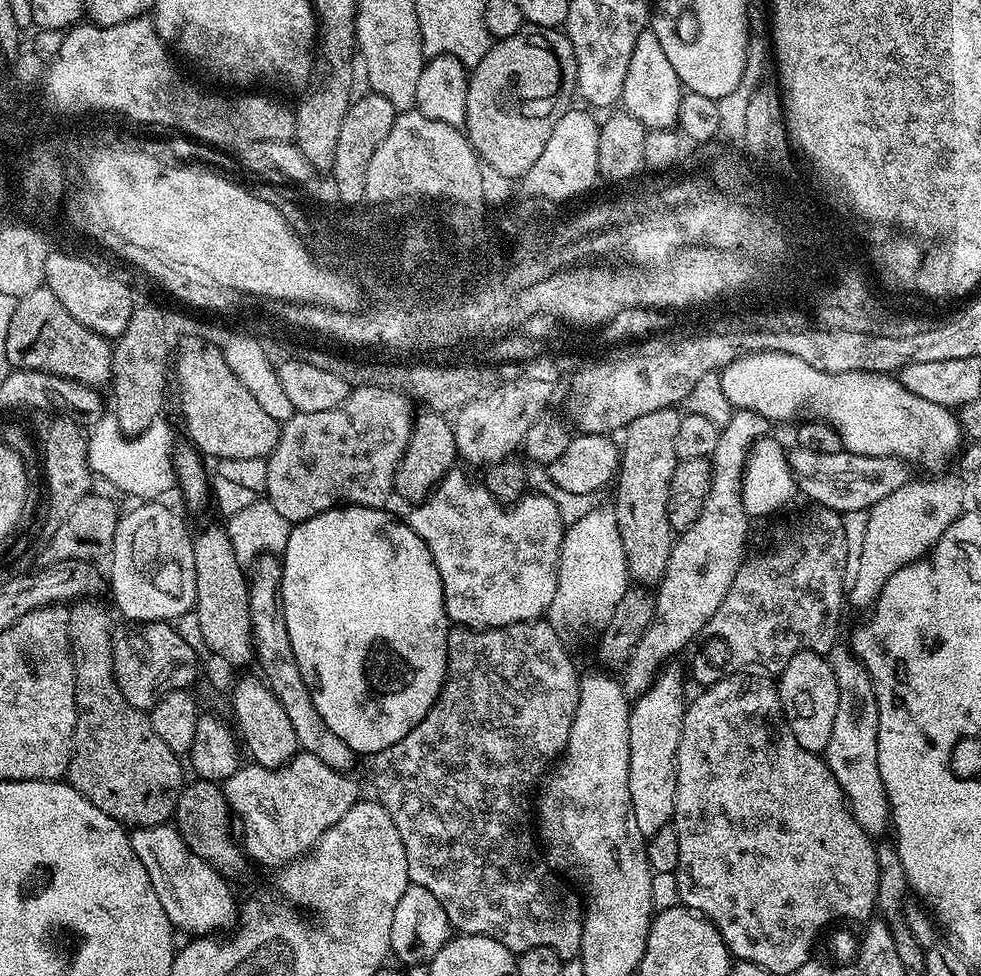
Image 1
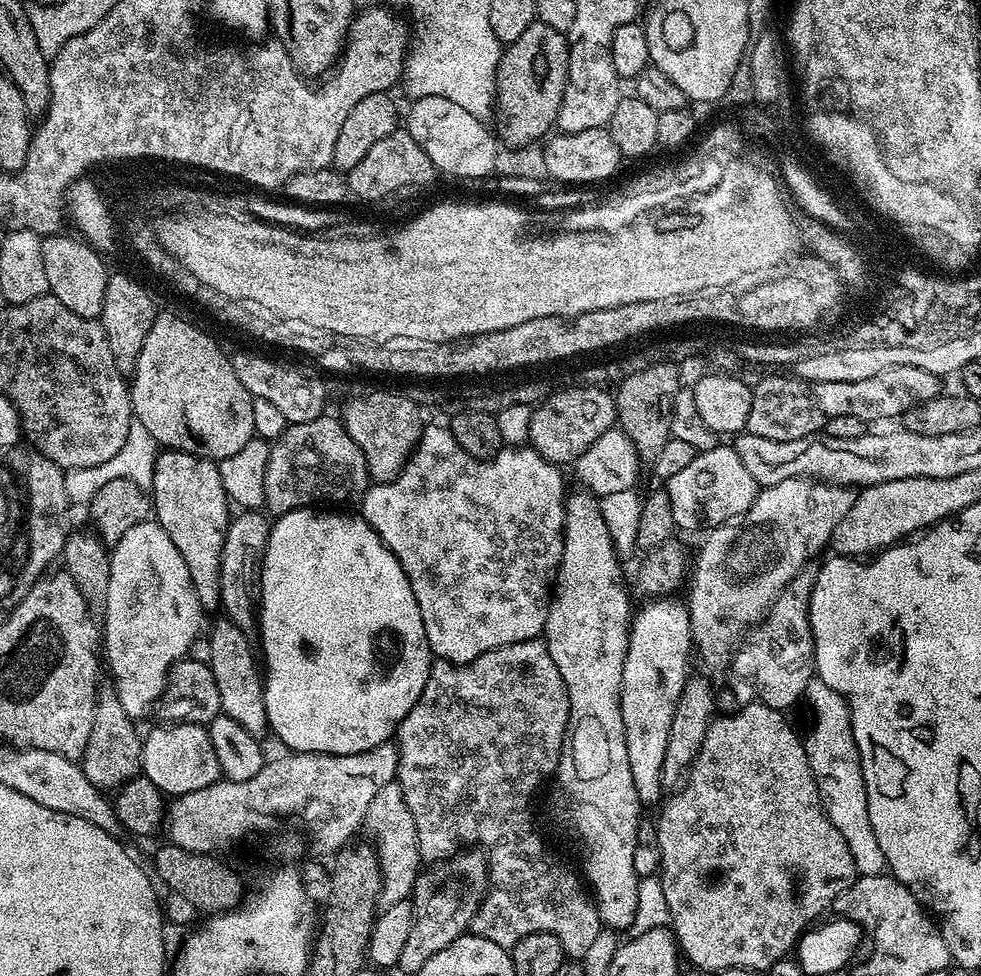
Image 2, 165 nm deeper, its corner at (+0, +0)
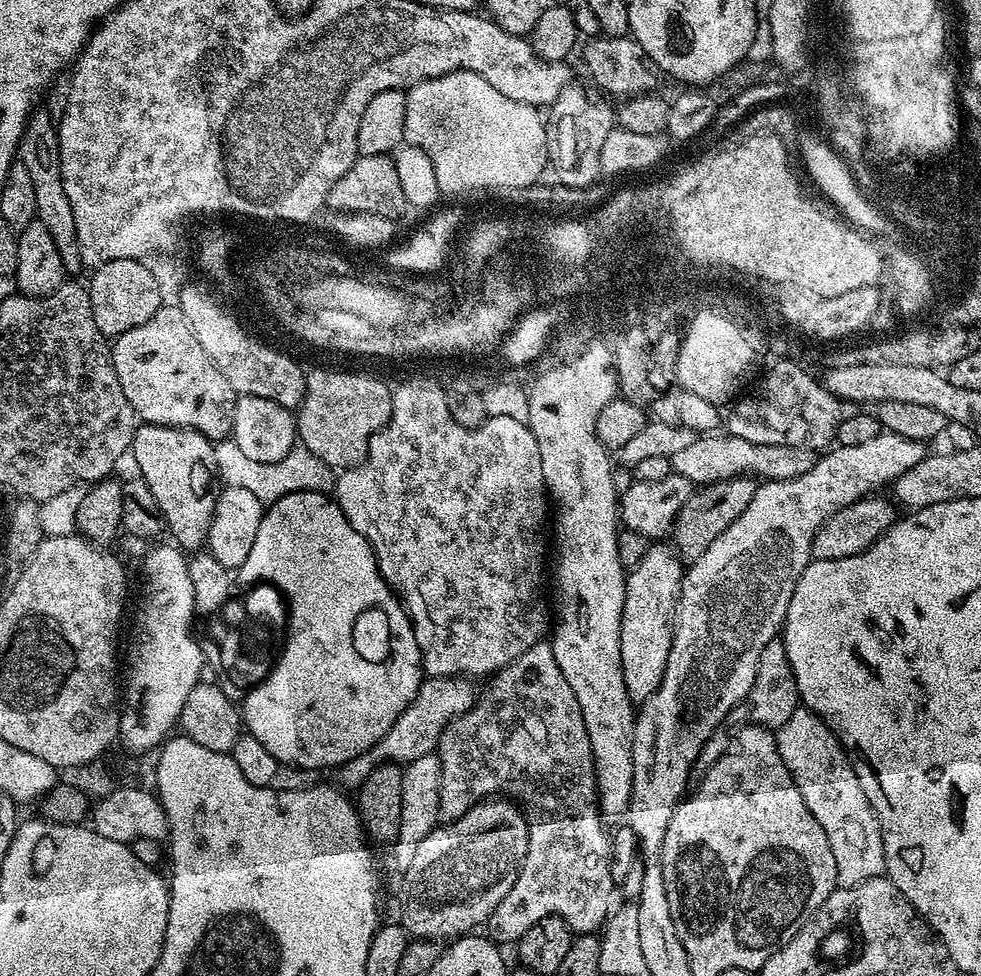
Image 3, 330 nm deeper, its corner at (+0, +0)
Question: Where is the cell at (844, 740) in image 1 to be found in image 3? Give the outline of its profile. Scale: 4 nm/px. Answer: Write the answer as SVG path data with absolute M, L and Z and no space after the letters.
M798 706L794 714L786 718L784 725L775 729L774 735L776 749L786 770L790 770L806 806L810 806L810 814L818 818L818 826L822 826L822 830L826 830L826 838L830 838L837 885L856 888L867 880L883 877L884 843L880 824L840 739L829 730L821 716L814 715L803 706Z

